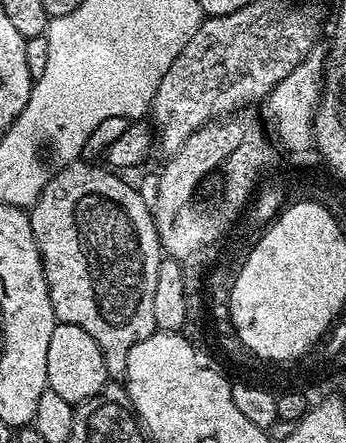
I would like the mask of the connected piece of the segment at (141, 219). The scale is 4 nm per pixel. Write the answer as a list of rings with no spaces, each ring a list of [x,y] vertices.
[[[82,162],[59,166],[59,171],[51,174],[28,214],[42,258],[55,320],[80,325],[80,329],[88,333],[96,345],[100,345],[107,376],[111,380],[122,381],[126,377],[128,353],[132,353],[132,345],[144,341],[156,330],[152,317],[152,296],[156,294],[156,273],[164,258],[164,244],[158,237],[151,204],[144,201],[141,190],[125,183],[118,176],[121,174],[105,166],[102,168],[94,163]]]

